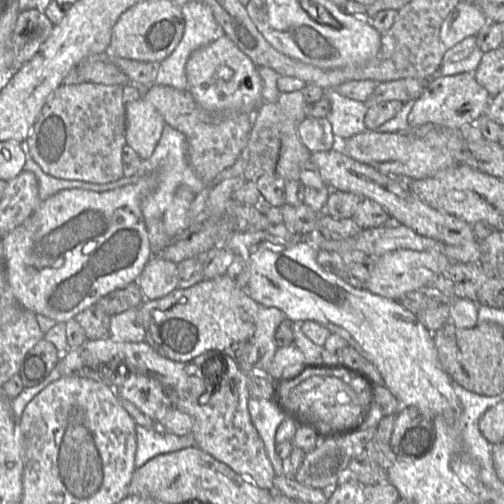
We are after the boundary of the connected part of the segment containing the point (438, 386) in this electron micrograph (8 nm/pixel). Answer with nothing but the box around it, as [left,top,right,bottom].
[226,231,461,423]

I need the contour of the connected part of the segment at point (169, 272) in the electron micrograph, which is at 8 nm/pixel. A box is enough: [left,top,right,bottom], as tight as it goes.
[136,255,178,300]

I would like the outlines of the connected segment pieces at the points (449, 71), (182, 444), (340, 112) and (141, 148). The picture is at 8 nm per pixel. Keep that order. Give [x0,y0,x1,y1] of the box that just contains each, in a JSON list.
[[440,36,483,76],[135,425,195,468],[325,88,368,141],[125,98,166,160]]

